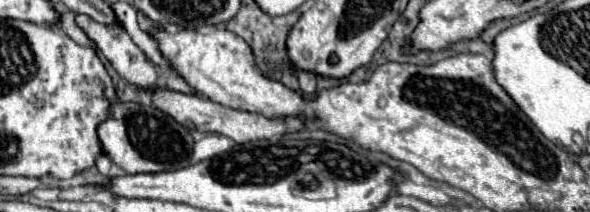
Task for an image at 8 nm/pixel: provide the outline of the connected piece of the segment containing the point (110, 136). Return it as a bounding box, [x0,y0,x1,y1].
[97,103,193,173]

